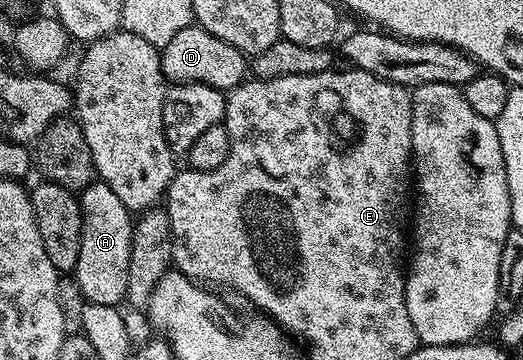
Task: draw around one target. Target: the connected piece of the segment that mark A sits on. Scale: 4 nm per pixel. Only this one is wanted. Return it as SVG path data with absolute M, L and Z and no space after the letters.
M94 182L79 194L83 238L79 246L79 262L75 279L85 301L91 304L120 305L127 294L127 278L131 262L134 217L129 208L119 202L111 186Z

